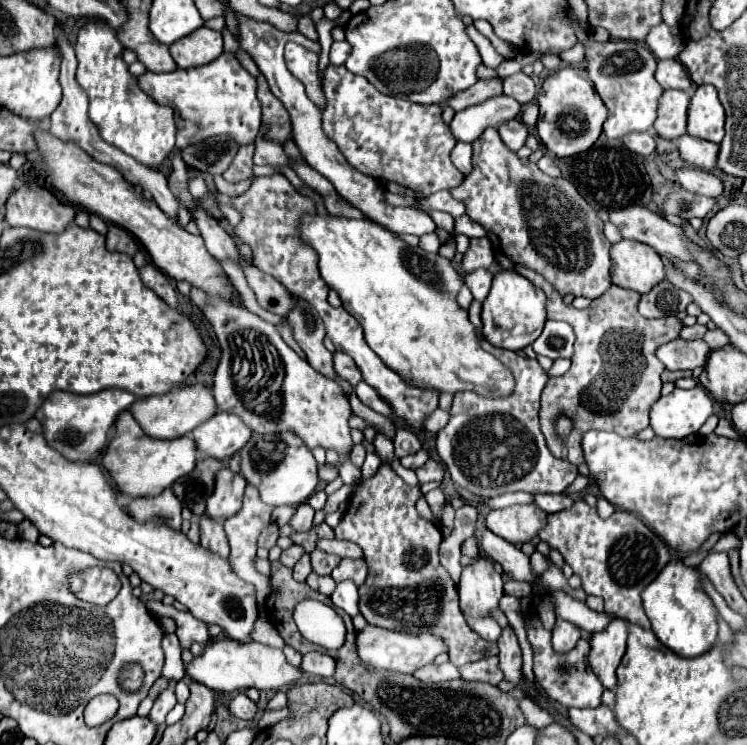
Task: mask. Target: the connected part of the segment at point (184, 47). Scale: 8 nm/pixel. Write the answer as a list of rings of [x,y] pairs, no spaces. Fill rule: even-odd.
[[[201,27],[199,31],[193,31],[193,35],[187,35],[185,39],[173,43],[169,49],[177,67],[201,67],[223,53],[223,37],[209,27]]]

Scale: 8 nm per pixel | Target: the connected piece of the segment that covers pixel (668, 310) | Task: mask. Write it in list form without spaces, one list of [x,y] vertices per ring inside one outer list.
[[[663,279],[649,293],[641,295],[637,309],[643,317],[665,317],[665,315],[677,315],[685,311],[689,303],[691,297],[685,291],[681,291],[679,287]]]

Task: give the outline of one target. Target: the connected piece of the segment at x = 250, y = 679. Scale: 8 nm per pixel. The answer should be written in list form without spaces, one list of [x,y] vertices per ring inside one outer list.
[[[229,637],[211,641],[201,651],[201,655],[193,657],[193,661],[185,665],[185,675],[215,691],[239,691],[249,687],[255,687],[259,691],[275,691],[303,677],[299,669],[291,667],[285,661],[285,655],[281,649],[273,649],[261,643],[239,643]]]

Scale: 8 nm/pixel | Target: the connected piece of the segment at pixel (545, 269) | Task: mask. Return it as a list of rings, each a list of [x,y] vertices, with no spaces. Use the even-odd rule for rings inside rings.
[[[485,129],[483,135],[473,143],[473,171],[463,179],[461,185],[451,189],[451,195],[465,203],[467,215],[493,231],[501,239],[503,253],[513,261],[541,273],[561,293],[585,295],[595,299],[611,287],[609,275],[609,247],[611,243],[603,235],[603,221],[595,215],[595,209],[577,193],[577,189],[563,177],[553,179],[537,169],[535,163],[519,159],[509,151],[495,129]]]

